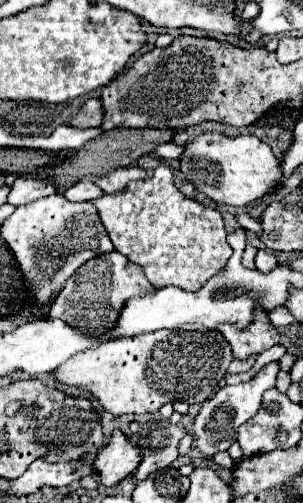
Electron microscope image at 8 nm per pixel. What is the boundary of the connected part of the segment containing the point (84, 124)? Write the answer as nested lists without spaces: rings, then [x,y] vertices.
[[[87,99],[79,113],[73,115],[67,125],[77,127],[77,129],[89,129],[89,127],[101,127],[103,123],[103,105],[99,99]]]

